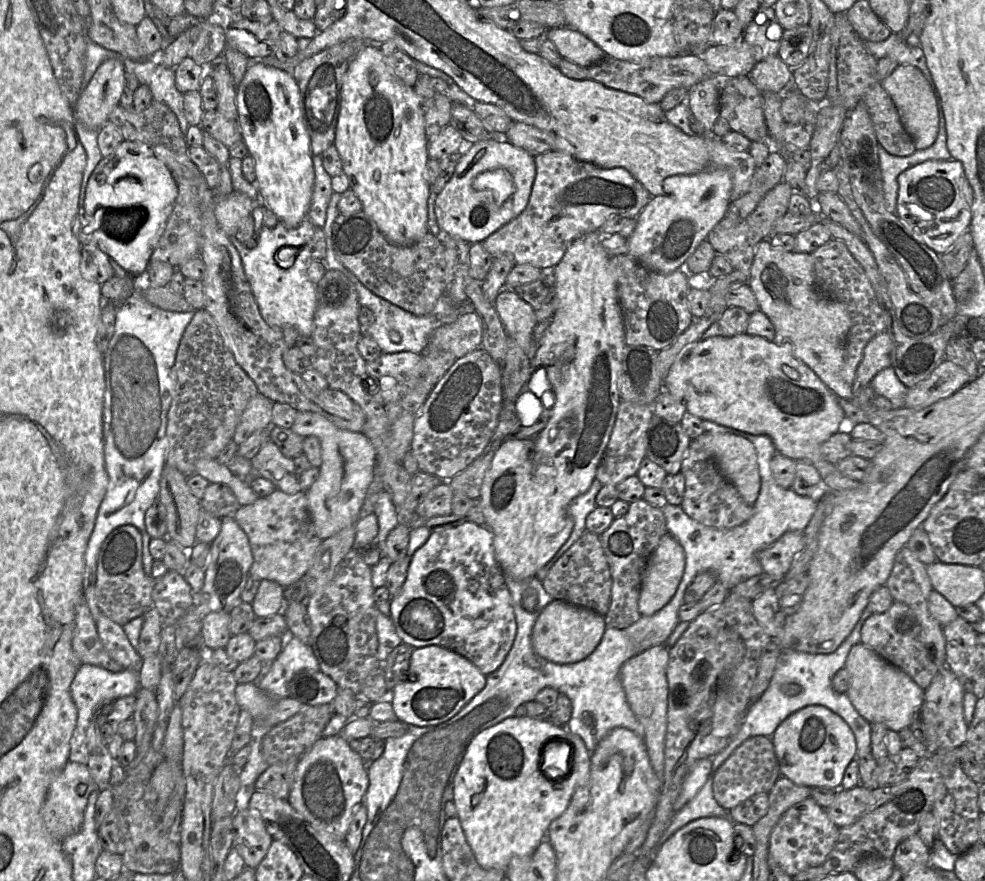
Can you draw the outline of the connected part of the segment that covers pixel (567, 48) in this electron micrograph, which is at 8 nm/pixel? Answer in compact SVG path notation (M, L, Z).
M568 26L549 28L545 31L544 37L554 43L563 58L583 67L589 67L606 56L591 39Z

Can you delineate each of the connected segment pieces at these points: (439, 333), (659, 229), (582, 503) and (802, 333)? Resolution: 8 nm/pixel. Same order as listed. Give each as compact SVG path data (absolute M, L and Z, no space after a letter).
M466 312L458 318L435 329L428 338L441 350L449 351L460 358L481 347L482 325L477 313Z
M709 167L695 174L672 175L663 180L662 193L651 196L636 217L636 226L628 239L628 254L650 270L671 273L684 268L686 260L708 233L725 216L731 202L732 179L729 172L720 167Z
M594 479L584 494L571 501L568 511L574 522L573 530L568 540L562 545L555 556L537 572L536 578L541 582L547 576L549 569L554 565L554 563L583 535L583 533L585 533L586 518L597 507L596 496L601 487L602 484Z
M763 239L755 247L747 284L757 299L759 310L774 326L774 342L778 345L790 343L794 356L811 368L837 397L852 398L853 389L841 376L844 347L851 320L843 303L819 292L811 253L787 252L774 247L768 239Z

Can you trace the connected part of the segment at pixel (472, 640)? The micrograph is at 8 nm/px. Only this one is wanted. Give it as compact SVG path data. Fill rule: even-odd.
M471 521L432 530L427 541L411 557L401 590L390 600L390 617L403 643L414 648L432 645L447 648L468 659L484 675L499 668L513 645L517 625L510 591L495 558L493 539L486 525Z

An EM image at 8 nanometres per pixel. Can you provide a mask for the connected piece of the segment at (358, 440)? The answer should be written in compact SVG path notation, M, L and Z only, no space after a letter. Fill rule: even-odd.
M298 411L290 429L303 438L316 436L320 441L322 462L319 477L305 492L316 533L324 540L359 520L374 477L376 452L363 432L341 429L315 412Z

